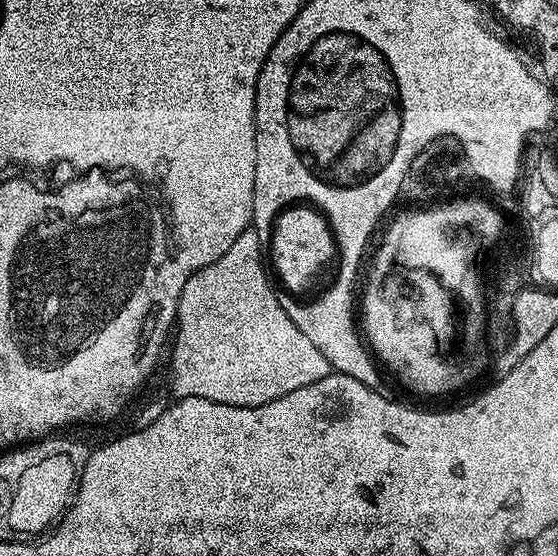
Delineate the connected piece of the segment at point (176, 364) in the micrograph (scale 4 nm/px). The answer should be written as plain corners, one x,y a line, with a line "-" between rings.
251,226
234,238
230,250
226,250
218,262
202,266
202,270
189,278
186,286
182,286
176,307
174,339
170,344
173,397
210,398
210,402
222,402
226,406
253,408
274,402
274,398
282,398
282,394
290,394
290,390
302,390
302,386
310,386
310,382
318,382
318,378
326,378
333,371
322,350
318,350
318,346
294,326
290,314
282,310
281,293
276,293
272,286
274,280
268,275
265,249

